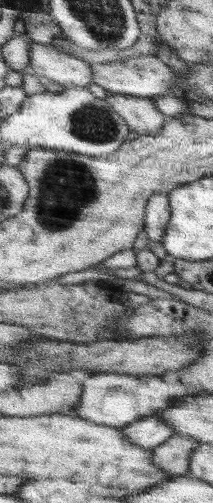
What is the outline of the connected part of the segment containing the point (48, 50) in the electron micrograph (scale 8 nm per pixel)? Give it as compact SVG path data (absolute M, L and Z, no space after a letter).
M32 43L29 47L29 63L22 72L33 73L45 82L56 81L62 86L89 86L93 79L93 70L89 62L51 45L37 43Z

